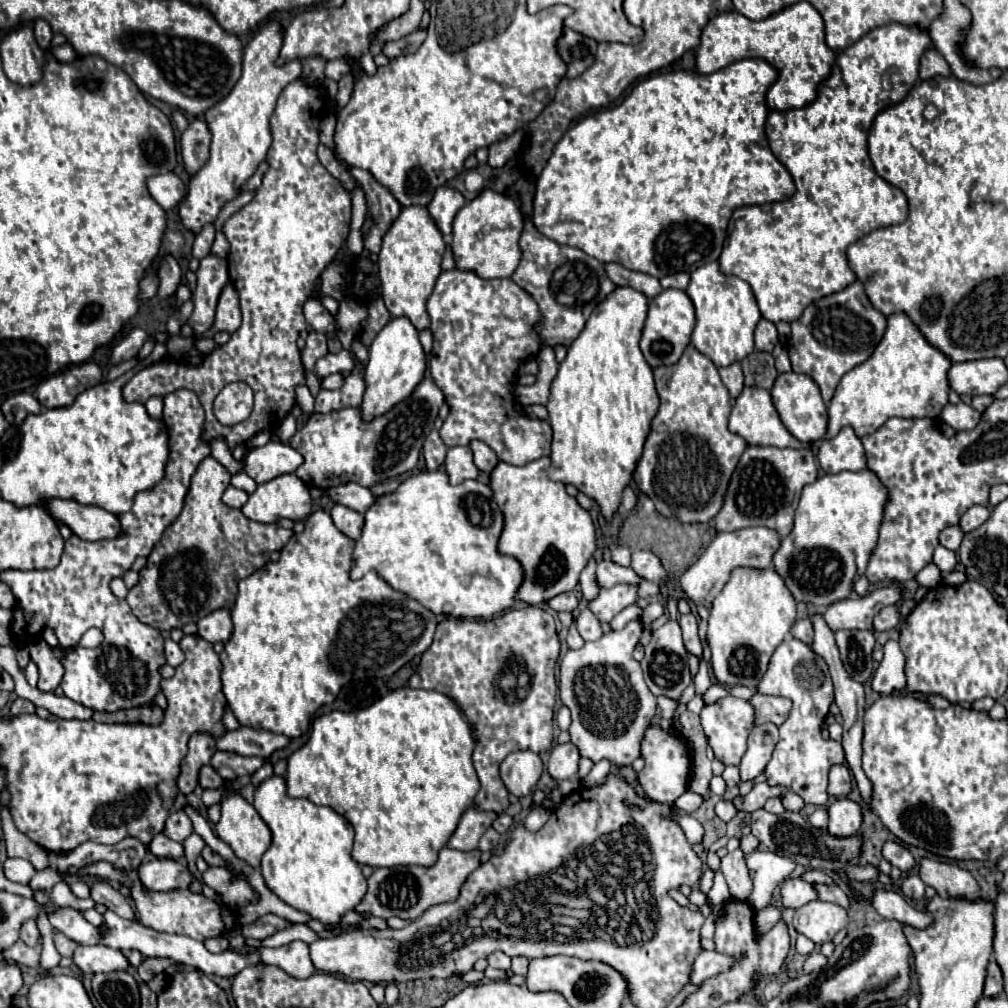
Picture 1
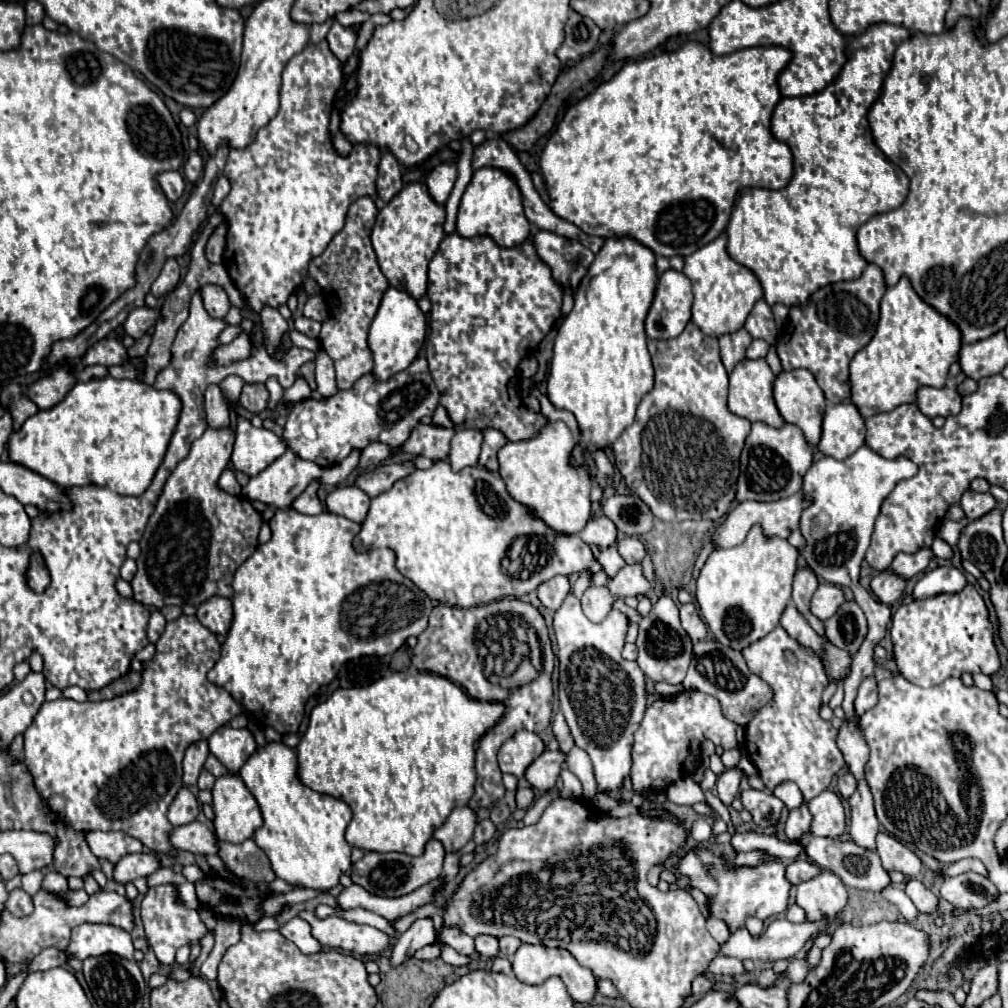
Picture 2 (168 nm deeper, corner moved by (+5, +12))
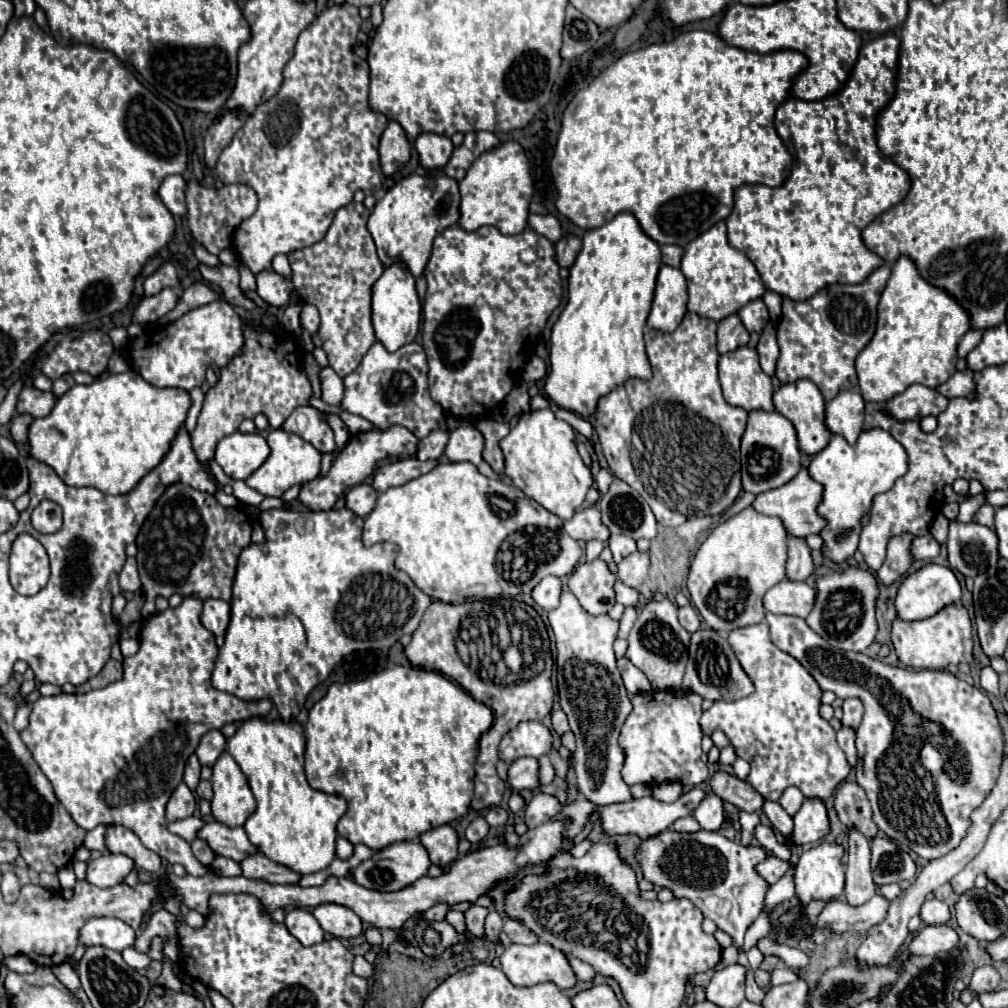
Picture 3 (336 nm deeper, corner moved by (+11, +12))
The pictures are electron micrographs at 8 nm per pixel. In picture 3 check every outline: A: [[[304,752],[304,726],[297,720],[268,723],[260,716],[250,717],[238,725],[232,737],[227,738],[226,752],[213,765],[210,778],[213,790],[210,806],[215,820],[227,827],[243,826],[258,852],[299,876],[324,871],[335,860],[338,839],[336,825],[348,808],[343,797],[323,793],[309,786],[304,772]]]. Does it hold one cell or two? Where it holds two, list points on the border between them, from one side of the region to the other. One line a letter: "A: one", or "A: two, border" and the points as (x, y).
A: two, border (226, 752), (244, 774), (255, 799), (254, 811), (241, 825)

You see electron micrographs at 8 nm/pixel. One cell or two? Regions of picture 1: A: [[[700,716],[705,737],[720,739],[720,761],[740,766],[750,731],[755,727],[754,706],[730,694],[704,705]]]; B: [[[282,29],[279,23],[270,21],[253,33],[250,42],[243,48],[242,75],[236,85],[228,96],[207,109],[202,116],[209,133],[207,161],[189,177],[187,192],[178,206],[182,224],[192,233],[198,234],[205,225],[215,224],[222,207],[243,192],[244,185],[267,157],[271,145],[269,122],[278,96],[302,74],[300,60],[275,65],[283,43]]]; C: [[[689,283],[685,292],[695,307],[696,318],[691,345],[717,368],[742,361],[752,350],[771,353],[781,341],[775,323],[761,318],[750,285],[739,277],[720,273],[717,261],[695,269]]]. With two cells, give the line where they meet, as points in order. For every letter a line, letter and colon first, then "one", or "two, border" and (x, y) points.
A: one
B: one
C: two, border (761, 318), (753, 331), (755, 349)

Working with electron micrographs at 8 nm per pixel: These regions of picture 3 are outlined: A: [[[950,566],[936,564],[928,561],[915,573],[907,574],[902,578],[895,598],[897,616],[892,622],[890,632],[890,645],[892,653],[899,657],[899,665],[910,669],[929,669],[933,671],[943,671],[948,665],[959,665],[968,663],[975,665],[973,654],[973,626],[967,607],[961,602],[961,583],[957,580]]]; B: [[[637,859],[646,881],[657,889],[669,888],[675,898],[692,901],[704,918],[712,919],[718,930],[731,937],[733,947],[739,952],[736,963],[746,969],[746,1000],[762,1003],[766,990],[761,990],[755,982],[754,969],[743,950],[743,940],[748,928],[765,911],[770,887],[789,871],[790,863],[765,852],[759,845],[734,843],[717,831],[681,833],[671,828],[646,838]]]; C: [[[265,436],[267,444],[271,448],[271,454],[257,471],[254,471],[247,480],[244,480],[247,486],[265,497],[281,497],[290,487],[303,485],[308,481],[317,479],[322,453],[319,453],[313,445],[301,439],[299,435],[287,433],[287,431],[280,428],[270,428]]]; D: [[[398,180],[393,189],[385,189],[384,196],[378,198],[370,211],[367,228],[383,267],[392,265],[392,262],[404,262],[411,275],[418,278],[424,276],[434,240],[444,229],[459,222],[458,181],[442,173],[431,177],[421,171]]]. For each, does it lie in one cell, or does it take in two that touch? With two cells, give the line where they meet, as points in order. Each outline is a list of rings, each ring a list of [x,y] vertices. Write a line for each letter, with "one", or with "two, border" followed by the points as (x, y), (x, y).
A: two, border (960, 602), (945, 604), (926, 618), (905, 620), (897, 616)
B: two, border (769, 853), (755, 868), (771, 885)
C: one
D: one

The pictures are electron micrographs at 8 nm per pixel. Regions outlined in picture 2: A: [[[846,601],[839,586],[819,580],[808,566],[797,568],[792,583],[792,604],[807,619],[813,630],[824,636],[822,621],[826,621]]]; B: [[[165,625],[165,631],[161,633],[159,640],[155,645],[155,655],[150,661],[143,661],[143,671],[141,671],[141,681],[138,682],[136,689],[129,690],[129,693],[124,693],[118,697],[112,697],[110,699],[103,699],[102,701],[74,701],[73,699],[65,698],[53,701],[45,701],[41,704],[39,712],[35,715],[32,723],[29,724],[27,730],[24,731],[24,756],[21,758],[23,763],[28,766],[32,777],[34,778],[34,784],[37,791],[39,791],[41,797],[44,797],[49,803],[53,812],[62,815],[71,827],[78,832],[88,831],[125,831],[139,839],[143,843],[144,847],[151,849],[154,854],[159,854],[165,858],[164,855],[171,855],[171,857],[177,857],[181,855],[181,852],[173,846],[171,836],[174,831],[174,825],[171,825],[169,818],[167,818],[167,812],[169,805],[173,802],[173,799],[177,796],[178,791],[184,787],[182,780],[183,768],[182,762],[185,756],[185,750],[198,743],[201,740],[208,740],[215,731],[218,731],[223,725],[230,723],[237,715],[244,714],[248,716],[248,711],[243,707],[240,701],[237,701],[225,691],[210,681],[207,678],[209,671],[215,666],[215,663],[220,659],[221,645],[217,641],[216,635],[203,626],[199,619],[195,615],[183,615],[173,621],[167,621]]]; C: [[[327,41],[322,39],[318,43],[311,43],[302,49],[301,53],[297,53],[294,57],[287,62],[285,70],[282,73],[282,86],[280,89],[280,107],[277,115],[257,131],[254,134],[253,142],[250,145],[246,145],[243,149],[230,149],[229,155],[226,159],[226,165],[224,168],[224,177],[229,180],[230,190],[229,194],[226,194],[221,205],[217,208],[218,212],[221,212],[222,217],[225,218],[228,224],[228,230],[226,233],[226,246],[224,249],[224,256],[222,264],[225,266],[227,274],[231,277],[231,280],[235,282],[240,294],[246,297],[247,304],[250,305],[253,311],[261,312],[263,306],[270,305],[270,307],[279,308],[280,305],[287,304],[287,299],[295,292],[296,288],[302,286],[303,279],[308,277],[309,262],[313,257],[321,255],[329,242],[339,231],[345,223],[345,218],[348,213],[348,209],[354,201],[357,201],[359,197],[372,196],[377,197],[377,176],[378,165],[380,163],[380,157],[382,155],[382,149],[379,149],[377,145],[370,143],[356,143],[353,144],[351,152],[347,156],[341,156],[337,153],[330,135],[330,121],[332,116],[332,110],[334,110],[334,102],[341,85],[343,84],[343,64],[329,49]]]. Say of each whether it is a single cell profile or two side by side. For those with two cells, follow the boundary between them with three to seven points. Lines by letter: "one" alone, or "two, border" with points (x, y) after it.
A: two, border (821, 581), (812, 592), (808, 601), (808, 610), (821, 622)
B: one
C: one

